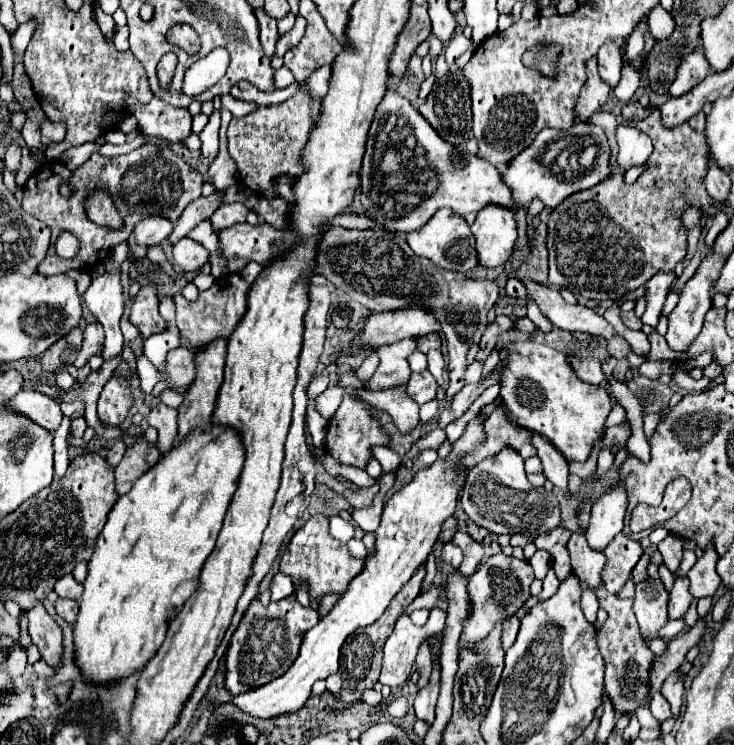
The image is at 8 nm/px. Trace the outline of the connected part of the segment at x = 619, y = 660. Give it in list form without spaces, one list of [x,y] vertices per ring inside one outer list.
[[[603,585],[595,587],[595,595],[599,599],[599,607],[607,611],[607,621],[597,633],[597,643],[599,651],[605,661],[605,689],[609,693],[609,699],[615,707],[615,713],[635,713],[639,705],[647,705],[649,697],[649,669],[653,663],[653,653],[647,647],[647,643],[639,637],[639,625],[633,615],[633,601],[631,599],[619,599],[611,595]]]

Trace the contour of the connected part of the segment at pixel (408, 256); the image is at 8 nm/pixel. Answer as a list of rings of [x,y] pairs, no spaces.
[[[333,227],[323,231],[313,275],[323,275],[343,293],[359,291],[359,303],[375,313],[399,311],[411,305],[421,305],[425,311],[429,311],[441,323],[437,333],[447,341],[447,351],[451,355],[447,365],[447,401],[451,401],[451,397],[463,387],[467,351],[471,343],[479,343],[487,329],[487,311],[501,295],[495,279],[477,279],[435,267],[429,259],[413,255],[405,237],[383,229],[349,231],[343,227]]]

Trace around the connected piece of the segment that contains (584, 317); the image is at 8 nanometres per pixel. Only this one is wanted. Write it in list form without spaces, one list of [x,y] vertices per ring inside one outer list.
[[[523,279],[523,285],[527,289],[525,297],[535,301],[541,313],[555,327],[565,329],[565,331],[583,331],[587,335],[597,335],[607,341],[615,337],[613,327],[595,309],[579,305],[579,303],[577,305],[565,303],[555,287],[545,287],[529,279]]]

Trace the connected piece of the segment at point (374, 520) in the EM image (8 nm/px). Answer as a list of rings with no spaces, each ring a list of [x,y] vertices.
[[[381,489],[374,498],[372,506],[363,509],[356,509],[351,515],[353,520],[361,527],[365,533],[374,533],[379,526],[381,514],[384,507],[385,495],[381,495]]]

